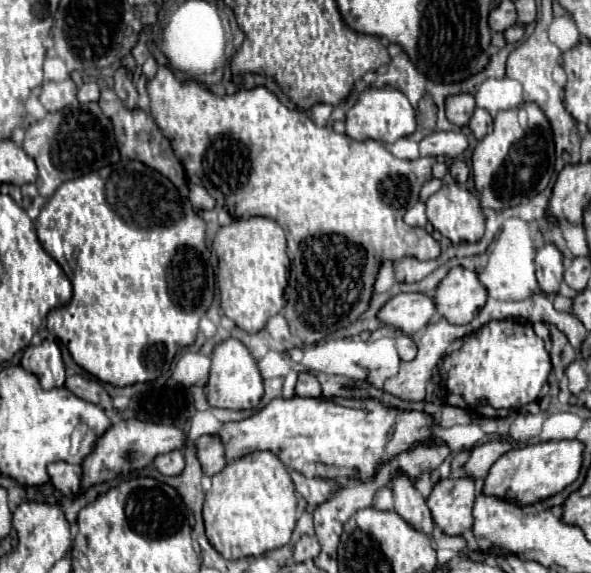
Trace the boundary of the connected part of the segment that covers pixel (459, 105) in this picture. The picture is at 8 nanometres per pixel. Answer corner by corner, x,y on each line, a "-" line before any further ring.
455,95
447,99
447,119
457,127
465,127
473,115
475,99
473,95

